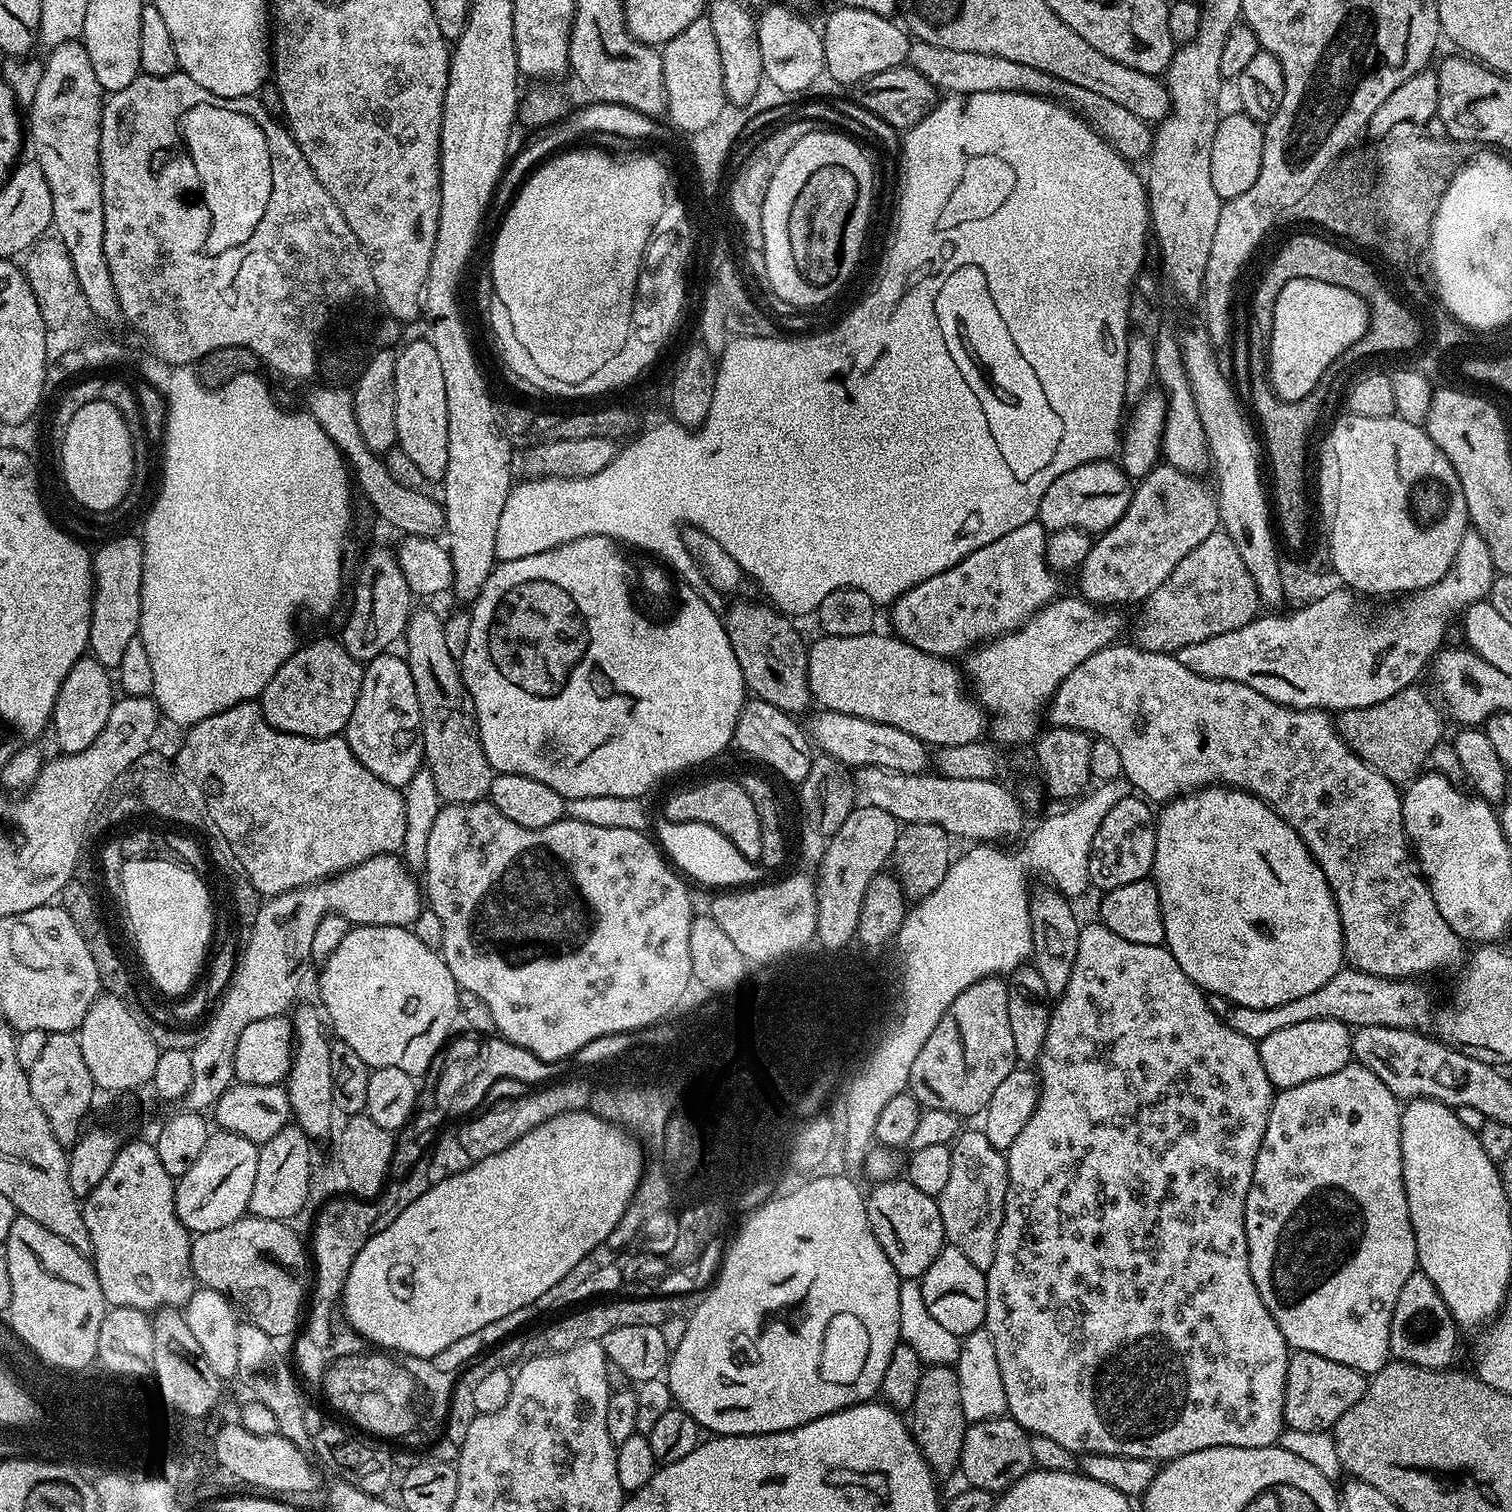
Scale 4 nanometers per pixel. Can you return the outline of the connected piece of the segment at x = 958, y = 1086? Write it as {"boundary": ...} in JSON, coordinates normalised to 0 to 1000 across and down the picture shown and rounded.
{"boundary":[[[653,646],[651,648],[644,649],[644,652],[636,655],[636,657],[634,657],[634,660],[631,660],[631,663],[628,663],[626,671],[623,671],[623,676],[620,676],[620,679],[618,679],[618,684],[615,684],[612,687],[612,690],[610,692],[610,694],[607,694],[607,700],[604,700],[604,705],[602,705],[601,720],[604,727],[606,727],[609,731],[611,733],[617,733],[618,734],[626,734],[628,737],[636,739],[640,739],[640,738],[647,739],[649,736],[650,736],[651,733],[655,729],[655,726],[657,724],[657,721],[673,705],[673,702],[671,697],[671,686],[668,681],[668,670],[665,669],[666,665],[667,652],[661,646]]]}

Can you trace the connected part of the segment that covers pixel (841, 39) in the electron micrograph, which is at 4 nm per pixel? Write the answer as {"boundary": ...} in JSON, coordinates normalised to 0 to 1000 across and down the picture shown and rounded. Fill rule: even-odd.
{"boundary":[[[554,4],[548,11],[545,19],[544,16],[544,23],[545,24],[545,44],[547,50],[551,50],[556,56],[565,57],[578,49],[583,49],[583,46],[596,44],[601,39],[601,30],[602,24],[592,13],[587,11],[581,11],[575,7],[569,5],[560,5]]]}

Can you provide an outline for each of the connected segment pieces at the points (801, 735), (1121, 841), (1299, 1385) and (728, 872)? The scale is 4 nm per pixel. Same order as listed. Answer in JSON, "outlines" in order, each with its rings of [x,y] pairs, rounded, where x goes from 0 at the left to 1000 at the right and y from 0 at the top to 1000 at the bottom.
{"outlines":[[[[495,462],[493,465],[487,478],[486,494],[489,494],[495,500],[498,500],[503,505],[511,508],[519,516],[528,520],[536,511],[538,502],[538,495],[532,482],[526,479],[522,472],[509,467],[509,464]]],[[[747,525],[729,541],[729,546],[724,552],[724,557],[721,562],[720,568],[720,581],[723,585],[725,585],[728,589],[745,586],[745,583],[753,583],[753,582],[760,581],[763,570],[763,562],[765,562],[765,540],[763,539],[763,532],[753,526]]],[[[855,894],[851,906],[850,942],[856,946],[880,946],[885,938],[888,938],[888,935],[890,935],[890,933],[893,933],[893,930],[901,925],[905,919],[905,914],[905,911],[903,908],[888,901],[880,901],[880,898],[874,898],[874,896]]],[[[436,542],[434,554],[444,571],[452,578],[468,586],[489,587],[498,584],[499,571],[486,561],[479,552],[466,545],[443,544]]]]}

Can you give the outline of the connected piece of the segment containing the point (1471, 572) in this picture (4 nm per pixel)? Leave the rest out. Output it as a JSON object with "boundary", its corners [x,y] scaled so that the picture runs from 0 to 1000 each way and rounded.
{"boundary":[[[972,348],[967,353],[967,358],[964,358],[964,366],[962,366],[962,372],[959,372],[959,377],[956,377],[956,380],[954,380],[954,382],[951,382],[951,385],[939,390],[938,392],[929,394],[927,396],[929,397],[927,399],[917,403],[913,407],[902,407],[901,401],[897,399],[897,397],[898,397],[897,392],[888,388],[884,390],[882,393],[878,394],[877,396],[873,396],[872,397],[858,401],[856,403],[858,405],[854,405],[853,407],[844,407],[847,406],[839,406],[841,407],[831,407],[831,409],[827,410],[824,414],[821,414],[819,417],[813,417],[813,419],[806,419],[803,422],[798,422],[798,425],[790,425],[788,427],[782,427],[782,430],[779,430],[776,433],[779,438],[782,438],[782,440],[784,440],[784,443],[790,443],[790,446],[797,447],[801,450],[813,450],[813,451],[823,452],[829,456],[832,456],[832,459],[837,459],[837,462],[840,462],[840,464],[845,464],[851,468],[872,468],[879,472],[886,472],[890,470],[898,470],[901,467],[909,467],[911,464],[917,464],[917,462],[922,462],[922,459],[925,459],[928,455],[935,454],[938,450],[937,449],[938,448],[939,444],[942,441],[942,444],[948,435],[953,431],[954,427],[956,425],[956,424],[954,425],[955,420],[958,418],[958,412],[962,407],[964,409],[968,403],[975,398],[983,397],[984,391],[989,380],[991,379],[988,374],[988,369],[985,369],[985,362],[983,361],[983,357],[980,356],[979,352]]]}

